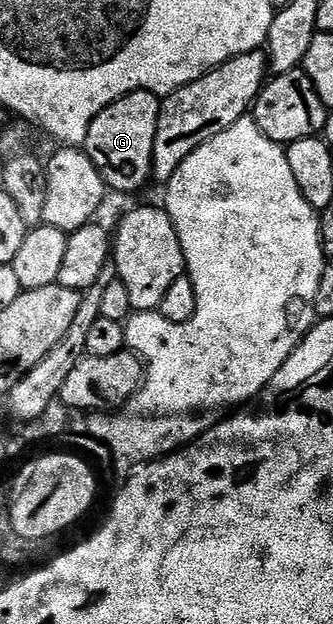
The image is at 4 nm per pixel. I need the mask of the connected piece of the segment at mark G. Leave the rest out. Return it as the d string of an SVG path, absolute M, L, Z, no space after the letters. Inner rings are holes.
M137 90L108 104L108 108L101 110L92 120L84 149L111 191L134 194L146 181L151 181L154 169L152 152L161 107L159 95Z

